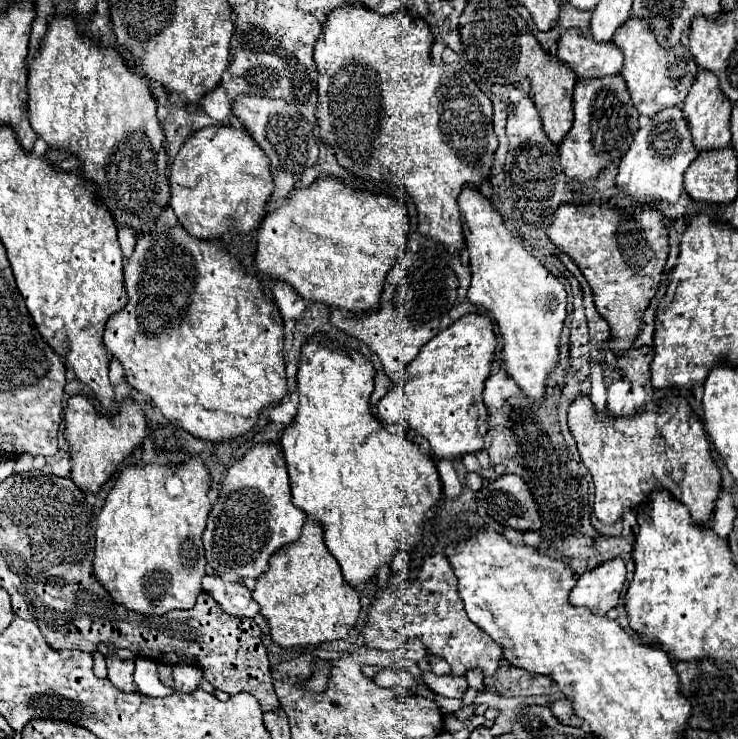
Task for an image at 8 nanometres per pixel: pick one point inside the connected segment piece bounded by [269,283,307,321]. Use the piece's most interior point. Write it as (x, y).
(290, 304)

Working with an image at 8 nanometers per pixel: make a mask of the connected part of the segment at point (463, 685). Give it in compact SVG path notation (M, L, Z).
M423 673L423 683L443 697L463 697L467 691L467 679L465 677L453 677L453 675L435 675L435 673Z

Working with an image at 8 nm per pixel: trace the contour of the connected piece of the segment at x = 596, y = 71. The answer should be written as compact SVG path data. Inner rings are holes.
M569 29L561 35L555 57L569 65L579 79L619 75L623 67L623 53L611 41L597 43L577 29Z

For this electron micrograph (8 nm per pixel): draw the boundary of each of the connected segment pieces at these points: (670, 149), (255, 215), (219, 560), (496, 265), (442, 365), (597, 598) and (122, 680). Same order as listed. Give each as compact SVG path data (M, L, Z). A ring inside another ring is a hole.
M669 107L659 111L647 125L643 125L619 163L617 189L621 189L629 199L641 205L657 203L677 203L683 191L683 173L695 161L697 151L691 143L687 121L681 115L681 107Z
M205 127L193 133L171 165L171 201L183 229L197 239L225 239L257 229L273 195L269 159L243 129Z
M261 443L261 445L255 445L251 451L247 451L245 457L227 471L227 477L223 479L217 499L219 501L213 505L207 519L207 529L203 533L205 557L207 557L207 563L217 571L217 575L235 573L241 579L245 577L257 579L259 575L267 571L267 561L271 553L279 551L285 545L295 543L301 535L303 523L307 521L307 515L291 503L287 465L283 455L279 453L279 447L273 443Z
M465 187L459 195L459 207L471 257L471 287L467 297L497 323L503 337L501 361L505 373L529 399L543 401L547 377L559 361L567 293L561 281L509 233L501 215L479 191Z
M465 315L459 321L451 323L445 331L437 333L427 345L421 347L421 353L397 375L399 385L395 385L379 401L379 421L385 425L399 425L404 430L413 430L429 441L431 453L439 459L461 459L469 453L479 453L485 449L487 433L487 409L483 405L483 387L485 379L491 373L491 361L495 351L495 333L493 323L485 315Z
M621 557L601 563L599 567L585 571L573 591L569 593L569 603L587 607L593 615L607 615L619 601L619 593L625 581L625 563Z
M109 655L107 659L107 679L121 691L133 693L137 691L137 685L133 681L133 661L121 661L117 655Z

